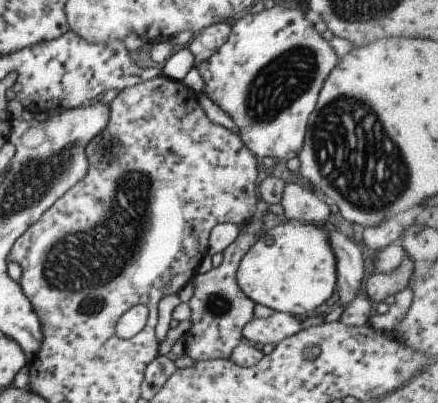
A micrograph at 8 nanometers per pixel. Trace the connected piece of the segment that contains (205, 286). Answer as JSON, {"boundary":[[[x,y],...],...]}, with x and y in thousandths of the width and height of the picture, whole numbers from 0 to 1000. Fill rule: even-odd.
{"boundary":[[[596,541],[591,546],[575,543],[568,553],[550,558],[541,591],[505,625],[509,645],[502,658],[463,680],[447,677],[445,690],[436,695],[443,715],[443,730],[429,749],[436,762],[432,789],[436,814],[411,841],[418,846],[427,883],[443,898],[525,891],[532,868],[546,859],[555,841],[555,811],[582,789],[580,759],[584,754],[573,739],[564,739],[555,730],[555,720],[546,715],[541,667],[555,635],[598,588],[600,558]],[[589,583],[591,591],[584,591]]]}

